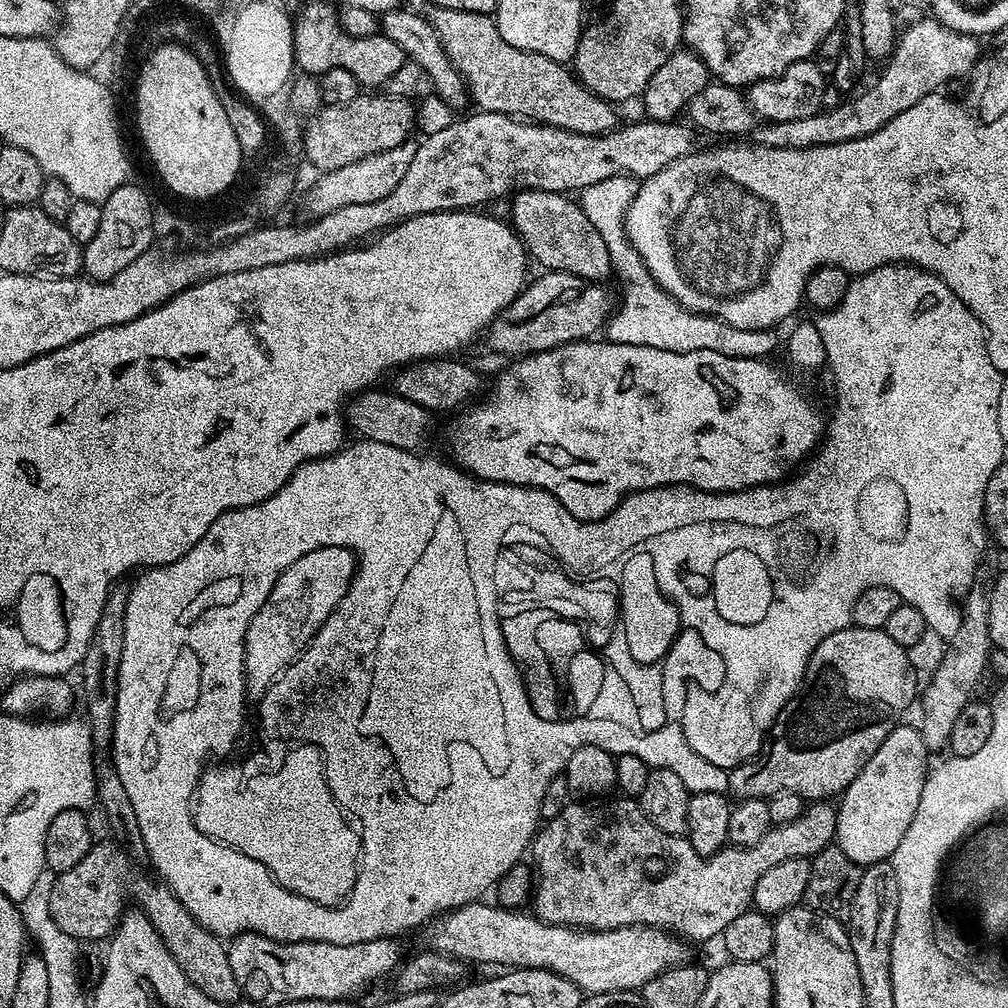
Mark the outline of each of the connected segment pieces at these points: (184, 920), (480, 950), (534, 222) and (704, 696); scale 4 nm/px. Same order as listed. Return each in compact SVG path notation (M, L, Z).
M108 840L101 844L100 841L93 843L86 858L82 858L78 866L57 875L49 902L54 922L76 941L103 941L115 932L126 911L124 903L128 895L132 895L150 918L154 930L158 930L160 941L170 950L174 962L178 962L182 974L186 974L191 984L198 986L206 998L214 998L214 1002L222 1002L225 1006L232 1006L236 999L241 999L238 978L234 978L234 969L230 967L225 941L199 924L194 914L190 914L190 910L178 902L167 884L151 875L148 877L135 872L132 869L133 861L125 849L119 843Z
M473 902L443 913L431 925L432 933L428 940L433 949L444 952L447 956L456 956L465 962L476 964L505 964L508 970L518 968L544 968L548 972L557 972L565 976L584 994L598 992L622 992L625 990L640 990L650 978L676 964L685 963L685 941L681 937L662 928L648 928L645 924L635 924L625 928L570 928L567 924L548 924L539 920L534 914L528 916L524 910L513 910L495 903Z
M534 188L517 191L511 200L511 227L524 243L527 255L535 263L537 260L542 266L541 269L549 272L569 272L593 282L607 281L607 276L613 275L610 250L606 250L606 242L602 242L602 234L594 230L590 218L586 218L579 203L571 195L543 192Z
M732 686L732 692L697 692L685 693L682 702L677 704L680 712L692 712L692 748L696 748L696 754L699 756L708 756L708 760L716 760L716 764L729 764L731 768L736 768L740 764L745 764L748 760L753 759L761 751L766 737L769 735L767 730L758 730L754 726L754 718L750 716L748 706L753 706L754 696L747 692L736 692Z

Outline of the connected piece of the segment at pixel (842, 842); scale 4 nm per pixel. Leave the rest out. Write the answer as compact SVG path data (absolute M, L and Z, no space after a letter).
M897 723L886 734L878 750L874 750L870 762L866 762L866 766L857 774L854 782L850 782L850 786L844 789L838 800L835 843L842 850L842 854L846 854L846 858L861 866L891 858L894 850L898 850L898 842L902 842L902 834L906 834L910 822L914 822L914 814L918 810L918 798L922 798L922 786L930 771L930 763L928 764L930 753L923 744L919 727L912 725L911 728L904 723Z

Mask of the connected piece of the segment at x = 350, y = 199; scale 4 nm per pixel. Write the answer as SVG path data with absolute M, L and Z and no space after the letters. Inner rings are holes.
M409 138L404 144L394 146L394 150L382 150L378 154L370 154L358 162L350 162L350 166L342 166L333 172L323 173L320 181L308 192L308 208L317 217L324 216L330 210L361 204L362 202L374 202L390 194L398 182L402 182L402 174L406 174L406 166L414 162L417 141Z

